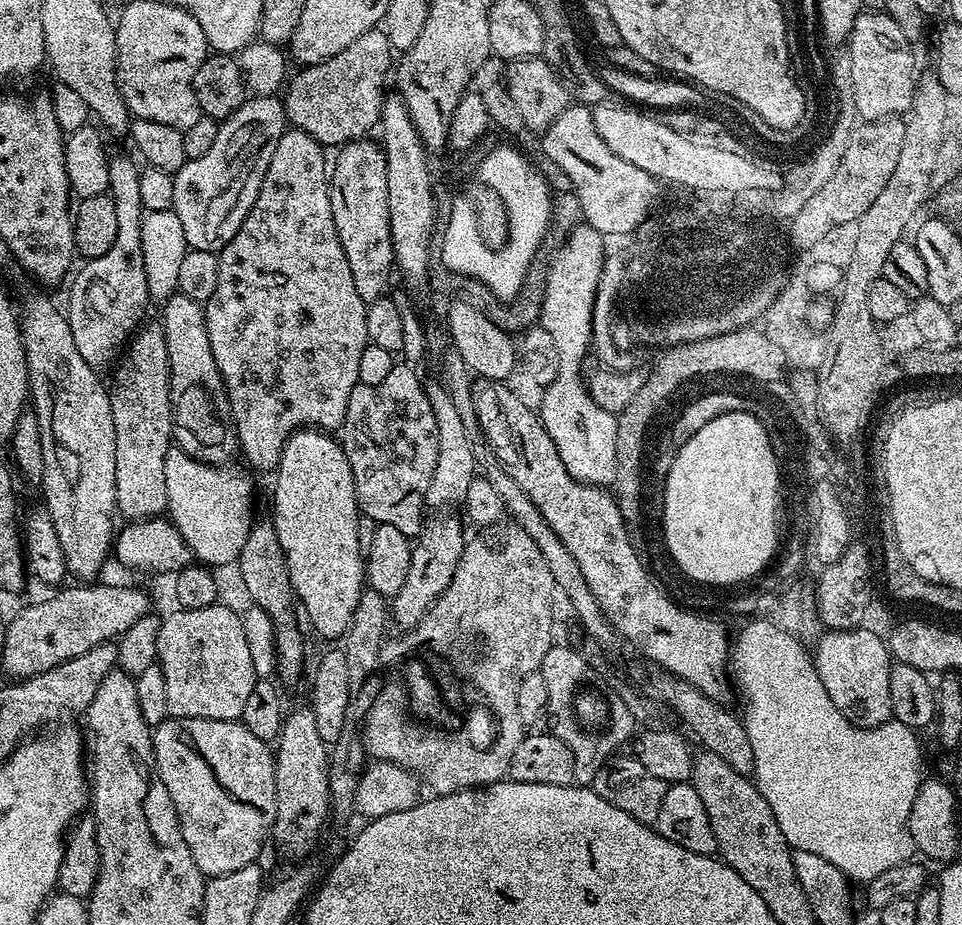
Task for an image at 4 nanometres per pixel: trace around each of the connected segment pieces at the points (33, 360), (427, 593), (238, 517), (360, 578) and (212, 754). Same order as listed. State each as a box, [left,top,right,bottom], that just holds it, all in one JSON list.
[[18,292,118,582],[390,516,466,630],[164,446,254,568],[270,430,366,642],[152,718,276,877]]

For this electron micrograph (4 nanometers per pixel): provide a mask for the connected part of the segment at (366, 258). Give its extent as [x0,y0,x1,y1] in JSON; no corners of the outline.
[330,138,396,302]

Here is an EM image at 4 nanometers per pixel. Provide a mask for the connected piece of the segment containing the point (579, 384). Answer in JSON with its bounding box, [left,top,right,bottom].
[538,223,616,486]

